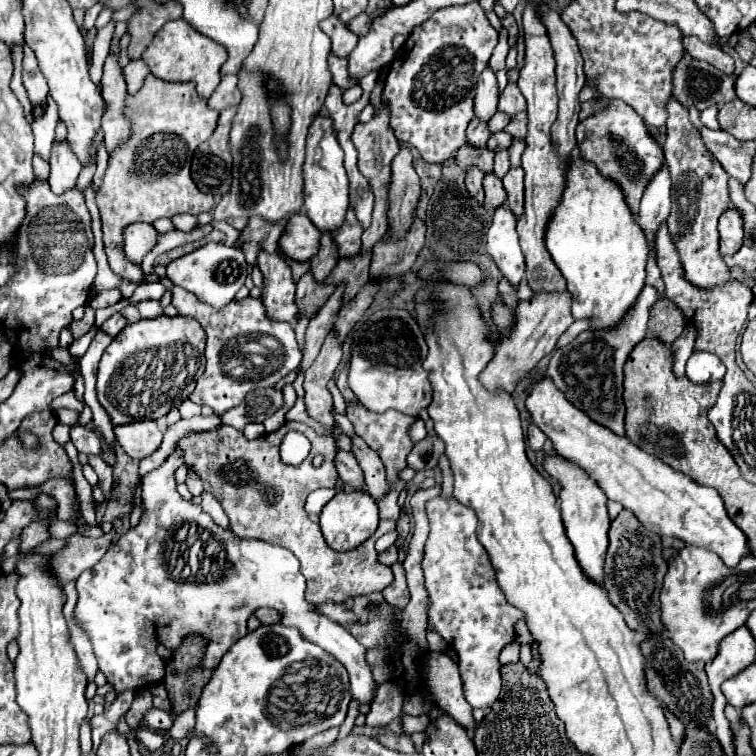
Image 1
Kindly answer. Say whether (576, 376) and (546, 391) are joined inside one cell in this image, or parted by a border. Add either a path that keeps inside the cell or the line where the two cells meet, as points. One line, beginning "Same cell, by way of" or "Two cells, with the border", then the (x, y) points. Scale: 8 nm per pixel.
Two cells, with the border (546, 375), (549, 375), (554, 381), (556, 388), (564, 394), (570, 404), (573, 404), (584, 414), (587, 414), (594, 422), (602, 425)

